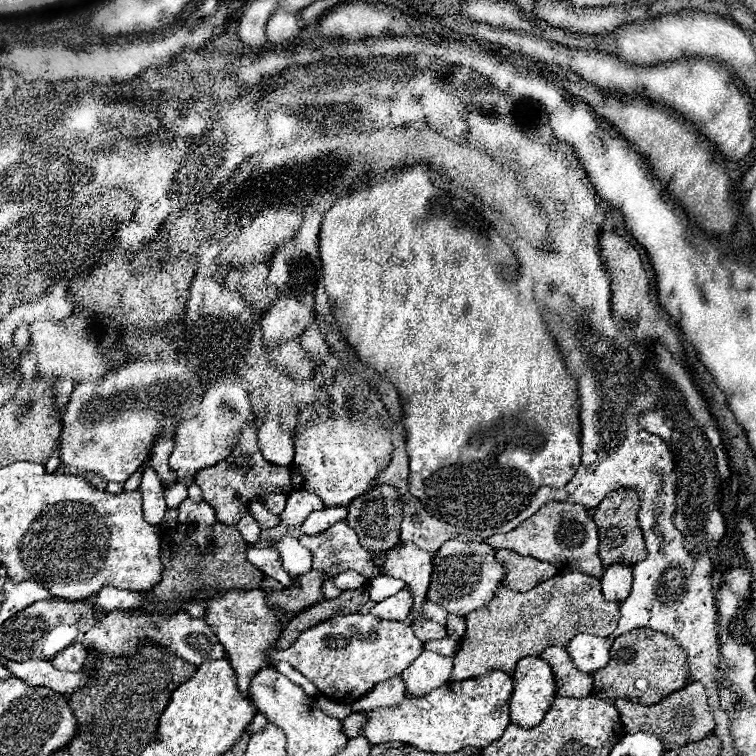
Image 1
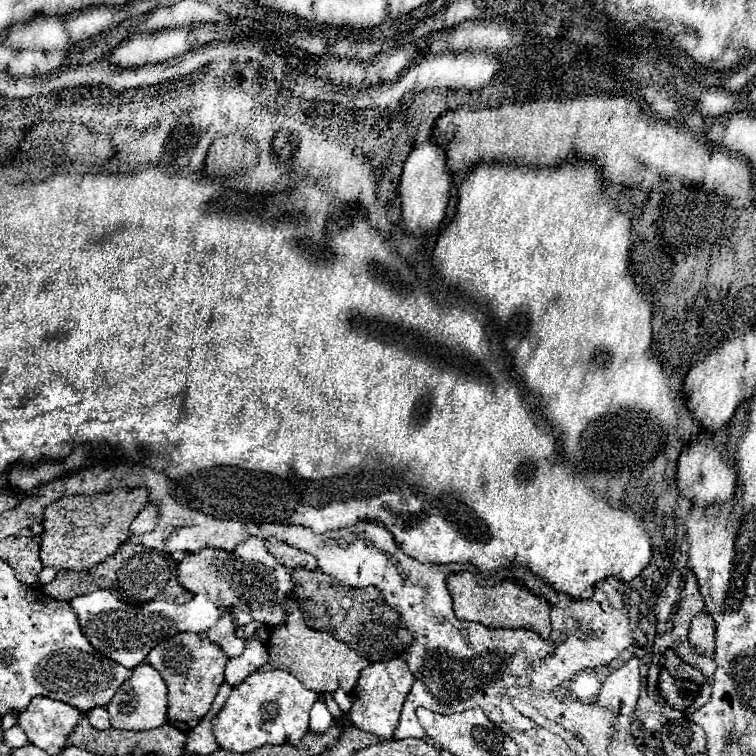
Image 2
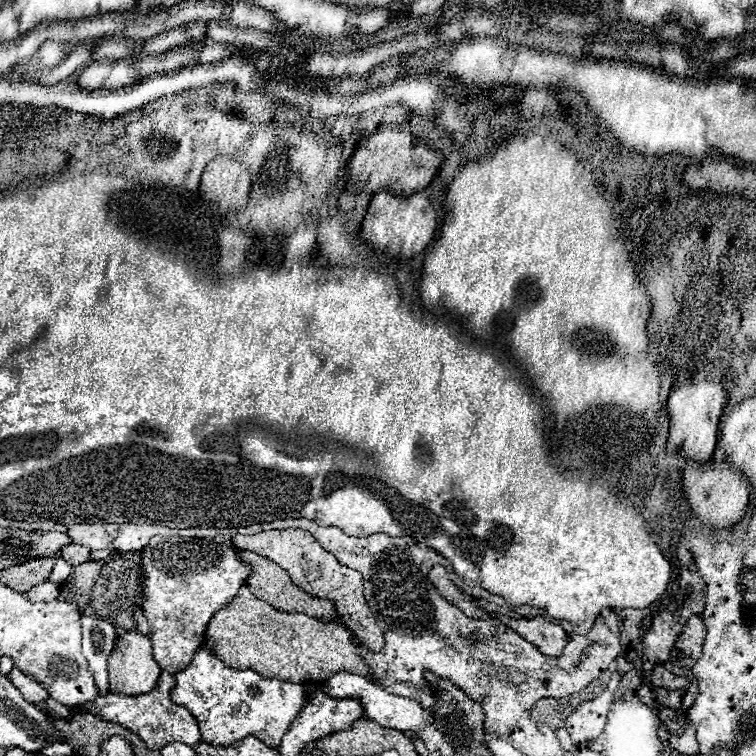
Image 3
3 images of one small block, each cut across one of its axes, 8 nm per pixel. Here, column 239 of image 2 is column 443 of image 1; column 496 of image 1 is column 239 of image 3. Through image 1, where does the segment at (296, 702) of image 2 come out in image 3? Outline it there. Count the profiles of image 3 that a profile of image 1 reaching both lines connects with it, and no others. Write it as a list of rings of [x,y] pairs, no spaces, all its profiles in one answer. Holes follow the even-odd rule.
[[[202,644],[194,654],[194,662],[176,674],[172,698],[176,704],[190,710],[190,714],[198,720],[202,740],[212,746],[226,746],[252,734],[264,740],[264,744],[278,748],[292,720],[302,710],[306,690],[304,684],[264,680],[252,670],[230,670],[206,648],[206,644]]]

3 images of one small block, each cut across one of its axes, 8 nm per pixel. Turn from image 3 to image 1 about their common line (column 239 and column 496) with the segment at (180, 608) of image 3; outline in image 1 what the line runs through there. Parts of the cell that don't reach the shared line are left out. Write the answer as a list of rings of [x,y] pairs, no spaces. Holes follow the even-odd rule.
[[[448,540],[438,550],[434,558],[434,572],[432,582],[428,588],[426,598],[434,604],[440,604],[446,612],[456,616],[466,616],[478,608],[484,608],[484,604],[490,604],[494,598],[494,592],[502,586],[504,568],[494,558],[494,548],[486,542],[472,542],[472,540]]]

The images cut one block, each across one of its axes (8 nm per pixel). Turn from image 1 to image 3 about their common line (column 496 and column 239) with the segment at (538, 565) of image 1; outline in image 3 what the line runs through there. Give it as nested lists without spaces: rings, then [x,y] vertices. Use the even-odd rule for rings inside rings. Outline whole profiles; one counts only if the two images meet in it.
[[[238,550],[238,556],[242,556],[242,560],[246,560],[246,564],[250,564],[252,572],[250,572],[250,580],[246,580],[246,586],[254,592],[254,596],[266,600],[270,606],[282,610],[282,612],[306,612],[308,616],[316,616],[320,620],[326,620],[326,622],[332,622],[338,618],[336,610],[334,610],[334,602],[332,600],[324,600],[324,598],[312,598],[308,596],[304,590],[300,590],[288,576],[286,570],[282,570],[278,564],[274,564],[272,560],[260,556],[260,554],[254,554],[254,552],[248,552],[248,550]]]

